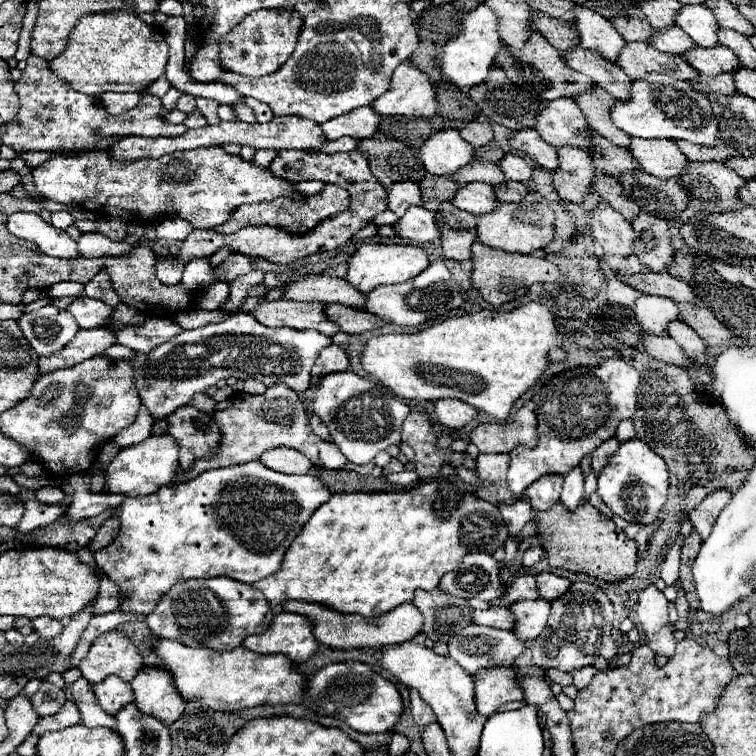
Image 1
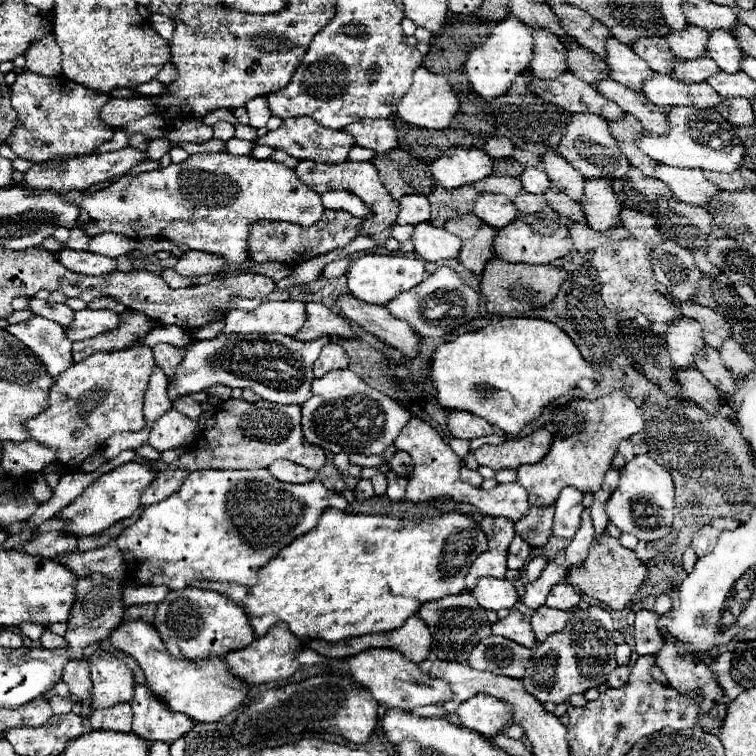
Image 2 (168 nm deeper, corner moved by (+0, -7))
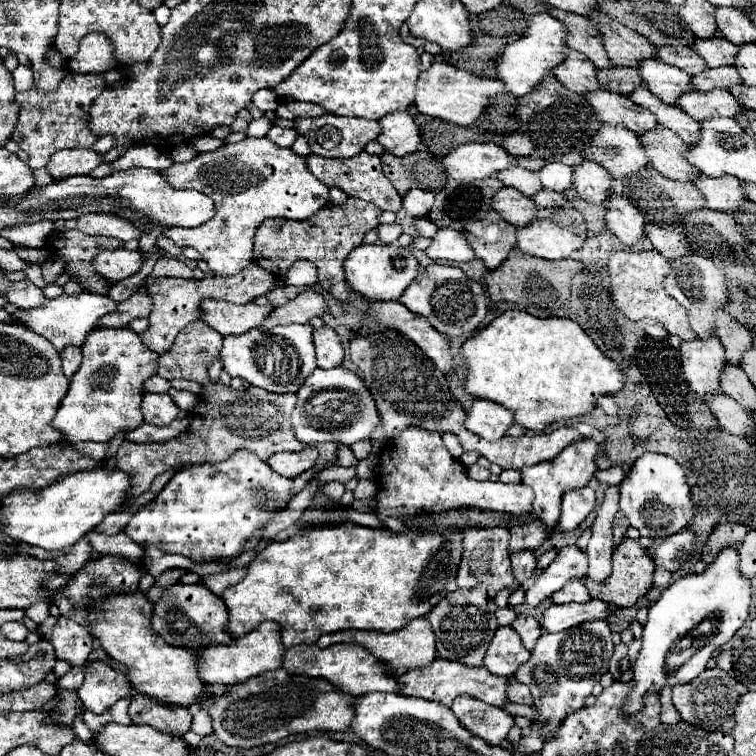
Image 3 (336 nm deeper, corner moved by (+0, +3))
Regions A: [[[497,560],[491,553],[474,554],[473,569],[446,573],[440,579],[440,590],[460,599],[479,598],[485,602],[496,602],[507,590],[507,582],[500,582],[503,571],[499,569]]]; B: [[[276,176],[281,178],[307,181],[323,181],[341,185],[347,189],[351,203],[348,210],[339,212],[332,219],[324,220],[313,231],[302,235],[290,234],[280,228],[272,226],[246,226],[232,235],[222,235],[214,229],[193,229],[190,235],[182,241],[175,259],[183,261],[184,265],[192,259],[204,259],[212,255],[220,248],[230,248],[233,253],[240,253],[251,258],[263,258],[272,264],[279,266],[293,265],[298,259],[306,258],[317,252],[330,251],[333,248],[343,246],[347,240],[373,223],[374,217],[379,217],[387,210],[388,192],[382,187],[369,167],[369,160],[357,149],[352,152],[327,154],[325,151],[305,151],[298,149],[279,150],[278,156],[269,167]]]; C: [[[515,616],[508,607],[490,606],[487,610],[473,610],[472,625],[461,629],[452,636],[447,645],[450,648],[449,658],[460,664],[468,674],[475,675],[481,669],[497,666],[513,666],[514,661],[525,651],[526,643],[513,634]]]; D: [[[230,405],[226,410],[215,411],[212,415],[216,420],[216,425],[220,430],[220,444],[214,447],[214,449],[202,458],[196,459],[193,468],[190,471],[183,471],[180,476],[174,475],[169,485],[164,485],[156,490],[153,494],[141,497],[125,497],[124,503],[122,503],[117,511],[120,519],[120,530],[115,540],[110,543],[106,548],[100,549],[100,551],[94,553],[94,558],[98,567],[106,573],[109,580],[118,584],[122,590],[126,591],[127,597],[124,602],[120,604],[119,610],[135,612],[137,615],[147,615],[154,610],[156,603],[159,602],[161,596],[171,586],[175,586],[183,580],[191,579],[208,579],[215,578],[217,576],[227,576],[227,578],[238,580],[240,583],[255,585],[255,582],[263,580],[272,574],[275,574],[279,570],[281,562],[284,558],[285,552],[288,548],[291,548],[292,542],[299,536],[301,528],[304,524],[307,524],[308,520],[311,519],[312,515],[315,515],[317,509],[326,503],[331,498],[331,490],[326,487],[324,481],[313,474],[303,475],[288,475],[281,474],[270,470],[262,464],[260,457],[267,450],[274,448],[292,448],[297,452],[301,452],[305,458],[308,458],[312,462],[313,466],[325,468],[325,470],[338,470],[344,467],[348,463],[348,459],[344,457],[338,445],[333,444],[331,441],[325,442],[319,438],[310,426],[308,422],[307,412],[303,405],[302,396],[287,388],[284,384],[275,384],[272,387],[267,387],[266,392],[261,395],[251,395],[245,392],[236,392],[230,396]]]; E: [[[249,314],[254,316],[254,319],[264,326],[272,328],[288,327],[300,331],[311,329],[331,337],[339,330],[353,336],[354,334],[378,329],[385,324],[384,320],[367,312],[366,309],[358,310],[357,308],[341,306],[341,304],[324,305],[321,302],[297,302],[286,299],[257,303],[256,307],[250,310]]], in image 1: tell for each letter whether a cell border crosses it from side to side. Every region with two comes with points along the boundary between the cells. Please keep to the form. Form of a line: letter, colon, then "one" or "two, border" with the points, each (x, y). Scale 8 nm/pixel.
A: one
B: one
C: two, border (472, 623), (510, 629), (512, 631)
D: two, border (258, 459), (206, 469), (186, 481), (170, 484)
E: two, border (325, 305), (323, 311), (338, 330)

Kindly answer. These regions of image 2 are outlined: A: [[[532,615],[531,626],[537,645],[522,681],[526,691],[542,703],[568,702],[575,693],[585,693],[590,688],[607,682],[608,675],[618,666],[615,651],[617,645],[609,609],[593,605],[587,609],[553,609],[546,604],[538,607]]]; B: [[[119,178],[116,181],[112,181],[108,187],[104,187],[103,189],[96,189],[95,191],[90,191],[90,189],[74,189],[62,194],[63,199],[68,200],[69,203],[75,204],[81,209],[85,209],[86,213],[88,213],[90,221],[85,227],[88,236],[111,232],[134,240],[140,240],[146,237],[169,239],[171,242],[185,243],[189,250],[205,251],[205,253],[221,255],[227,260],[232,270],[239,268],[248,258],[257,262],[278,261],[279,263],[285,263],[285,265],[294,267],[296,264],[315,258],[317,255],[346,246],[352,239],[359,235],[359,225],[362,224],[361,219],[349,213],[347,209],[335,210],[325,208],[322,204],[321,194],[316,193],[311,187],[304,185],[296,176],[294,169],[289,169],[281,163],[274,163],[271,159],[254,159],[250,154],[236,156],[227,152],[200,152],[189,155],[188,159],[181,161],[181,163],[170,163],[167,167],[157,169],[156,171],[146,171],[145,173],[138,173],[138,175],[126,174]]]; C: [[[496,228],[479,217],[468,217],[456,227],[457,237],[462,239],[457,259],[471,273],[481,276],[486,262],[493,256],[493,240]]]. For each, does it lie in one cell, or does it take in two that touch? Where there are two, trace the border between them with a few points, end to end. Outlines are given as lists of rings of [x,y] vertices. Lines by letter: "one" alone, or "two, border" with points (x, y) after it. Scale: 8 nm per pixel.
A: two, border (569, 609), (570, 618), (564, 625), (559, 630), (551, 632), (537, 644)
B: two, border (325, 208), (320, 217), (309, 225), (275, 219), (255, 220), (247, 229), (249, 257)
C: one

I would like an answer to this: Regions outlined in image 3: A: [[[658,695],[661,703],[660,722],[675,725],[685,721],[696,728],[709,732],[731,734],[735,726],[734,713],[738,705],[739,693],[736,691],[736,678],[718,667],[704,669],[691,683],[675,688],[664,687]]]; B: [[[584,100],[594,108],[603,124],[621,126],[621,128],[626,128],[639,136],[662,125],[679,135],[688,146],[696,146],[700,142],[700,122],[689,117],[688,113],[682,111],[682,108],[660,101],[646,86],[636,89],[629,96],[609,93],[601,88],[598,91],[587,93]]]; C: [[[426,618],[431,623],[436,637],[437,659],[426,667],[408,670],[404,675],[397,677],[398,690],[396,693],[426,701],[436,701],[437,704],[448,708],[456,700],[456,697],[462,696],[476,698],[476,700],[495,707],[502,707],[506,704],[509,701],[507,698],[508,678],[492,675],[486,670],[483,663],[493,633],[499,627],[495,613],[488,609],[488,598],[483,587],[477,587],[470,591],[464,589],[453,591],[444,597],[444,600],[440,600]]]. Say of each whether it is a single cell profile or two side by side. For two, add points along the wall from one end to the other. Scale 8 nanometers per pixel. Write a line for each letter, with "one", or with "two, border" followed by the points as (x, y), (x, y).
A: two, border (672, 688), (671, 701), (682, 720)
B: two, border (629, 96), (637, 104), (647, 108), (657, 118), (659, 124)
C: two, border (437, 658), (455, 660), (467, 666), (483, 666)

